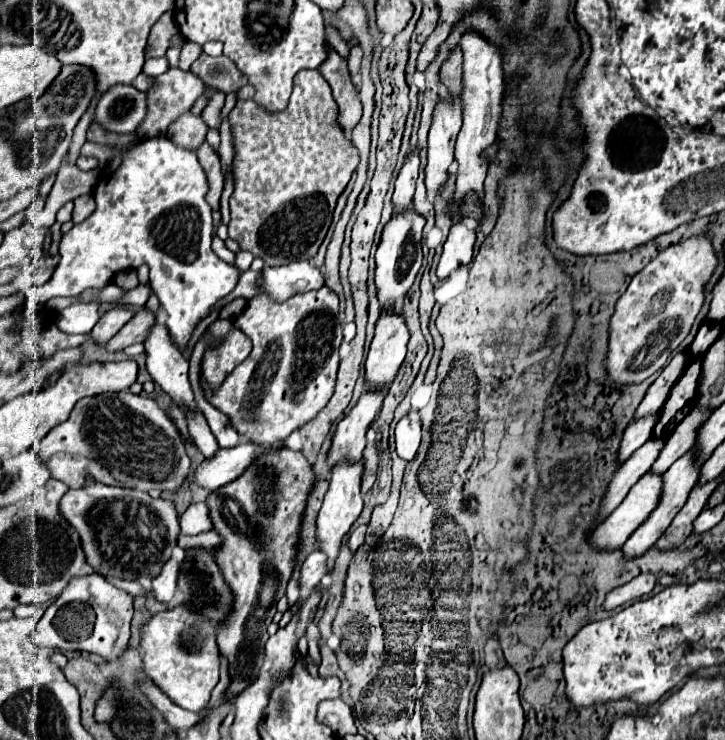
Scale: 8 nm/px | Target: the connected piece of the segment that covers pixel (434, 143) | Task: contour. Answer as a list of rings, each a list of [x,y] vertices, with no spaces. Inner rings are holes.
[[[442,100],[434,110],[434,122],[428,134],[428,164],[426,164],[426,190],[438,194],[446,180],[448,180],[448,168],[454,162],[454,144],[456,136],[462,126],[462,110]]]

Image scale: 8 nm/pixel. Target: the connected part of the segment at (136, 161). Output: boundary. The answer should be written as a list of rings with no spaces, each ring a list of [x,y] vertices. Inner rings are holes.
[[[168,136],[146,138],[134,144],[130,150],[118,154],[98,176],[98,184],[94,188],[96,210],[82,224],[74,224],[74,228],[66,236],[62,236],[60,264],[56,266],[48,284],[32,290],[32,292],[46,292],[46,296],[76,298],[76,302],[72,302],[68,308],[60,312],[60,320],[56,326],[66,334],[88,334],[98,322],[100,314],[96,300],[92,302],[80,300],[82,292],[86,292],[88,288],[102,290],[104,286],[110,284],[116,272],[148,264],[152,288],[160,290],[160,304],[168,314],[166,328],[170,332],[170,338],[184,352],[200,320],[204,320],[210,314],[212,306],[220,298],[228,296],[234,290],[240,278],[240,270],[220,260],[210,246],[212,210],[210,204],[206,202],[206,192],[208,192],[208,180],[196,158],[196,152],[176,146]]]

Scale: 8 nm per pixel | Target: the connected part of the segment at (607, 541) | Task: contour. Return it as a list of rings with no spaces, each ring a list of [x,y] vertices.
[[[648,472],[638,480],[624,502],[596,530],[596,540],[604,548],[622,548],[630,534],[648,520],[662,496],[662,474]]]

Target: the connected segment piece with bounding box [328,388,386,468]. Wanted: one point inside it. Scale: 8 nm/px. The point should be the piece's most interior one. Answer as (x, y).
(350, 438)

